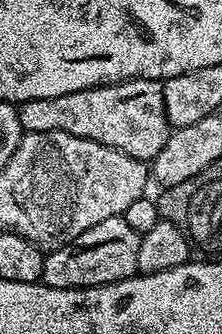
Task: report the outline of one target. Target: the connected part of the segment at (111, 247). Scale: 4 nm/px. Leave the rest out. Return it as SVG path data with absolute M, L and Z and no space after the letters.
M125 216L104 219L104 223L96 223L96 227L88 227L84 235L76 235L72 243L68 243L59 249L51 249L42 259L41 284L57 289L87 289L97 285L107 285L123 281L138 273L136 259L140 252L140 234L128 227Z

